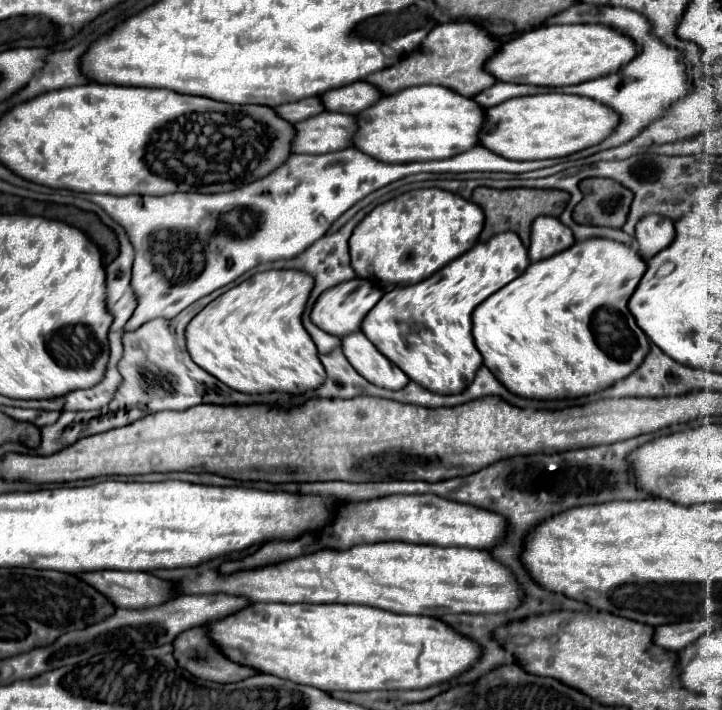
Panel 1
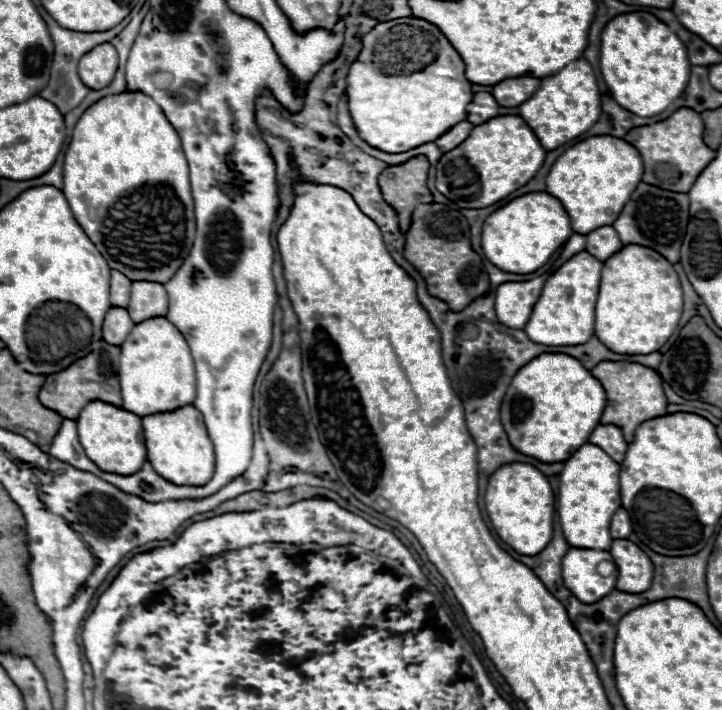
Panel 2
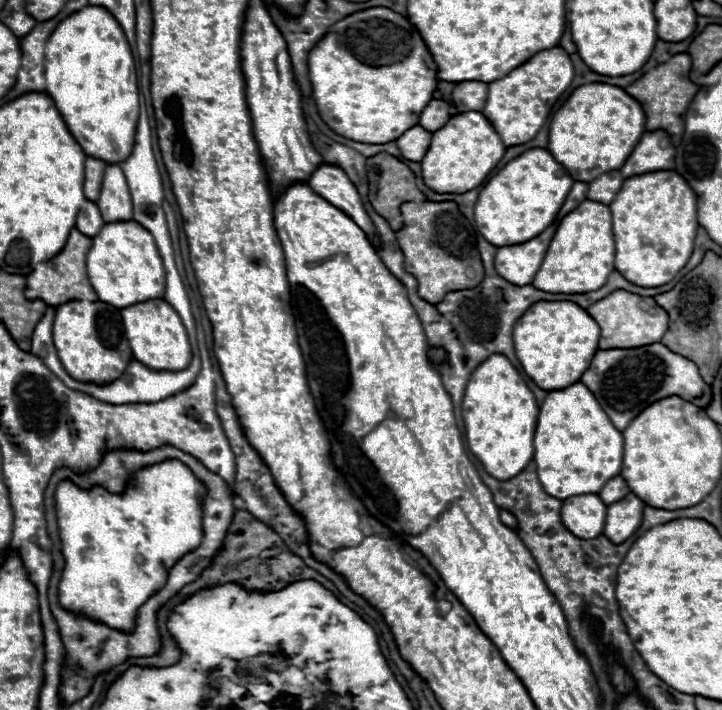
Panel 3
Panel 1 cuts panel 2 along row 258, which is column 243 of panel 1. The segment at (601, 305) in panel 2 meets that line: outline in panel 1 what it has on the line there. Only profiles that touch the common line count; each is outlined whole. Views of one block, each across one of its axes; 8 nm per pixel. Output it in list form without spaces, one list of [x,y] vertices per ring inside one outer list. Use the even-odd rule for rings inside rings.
[[[250,604],[222,622],[210,622],[210,634],[214,634],[220,650],[224,650],[222,654],[234,658],[240,666],[250,666],[262,674],[274,674],[324,692],[428,688],[462,674],[478,660],[474,640],[462,638],[442,620],[430,616],[402,616],[354,604]]]

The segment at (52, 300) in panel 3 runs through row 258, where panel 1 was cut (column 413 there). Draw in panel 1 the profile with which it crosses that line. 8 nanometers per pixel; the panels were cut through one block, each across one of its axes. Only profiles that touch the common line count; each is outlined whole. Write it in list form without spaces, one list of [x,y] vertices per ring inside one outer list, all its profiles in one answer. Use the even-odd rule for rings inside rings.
[[[471,22],[436,24],[434,30],[430,30],[430,34],[418,44],[418,50],[414,50],[414,54],[408,54],[386,70],[378,70],[378,74],[370,74],[370,78],[364,78],[364,82],[376,86],[384,96],[404,90],[408,86],[438,84],[466,98],[472,98],[496,84],[496,78],[484,70],[486,60],[496,52],[496,48],[498,42]]]

